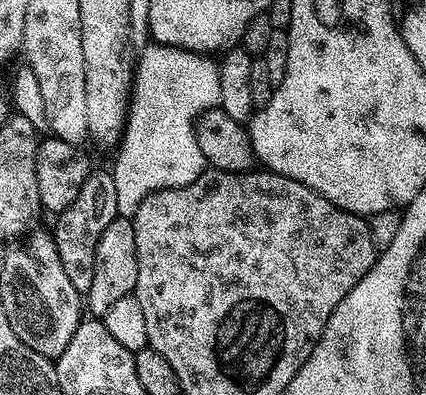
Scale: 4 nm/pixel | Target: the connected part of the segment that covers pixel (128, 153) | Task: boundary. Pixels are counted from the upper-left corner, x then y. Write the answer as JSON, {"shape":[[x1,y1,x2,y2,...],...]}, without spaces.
{"shape":[[179,49,176,64,180,67,180,81,176,76,164,73,164,56,156,52,152,56,152,77,149,80,135,79,130,94,130,107,127,109,126,123,122,128,118,145,120,150,116,154,116,161,110,165,114,178,114,191,118,193,118,213,129,218,135,216,138,206,152,192,167,188,181,188,194,178,198,178,206,171,206,161,202,150,198,150,196,124,204,112,217,107,222,94,220,81,220,65,211,55,201,52,187,52]]}

